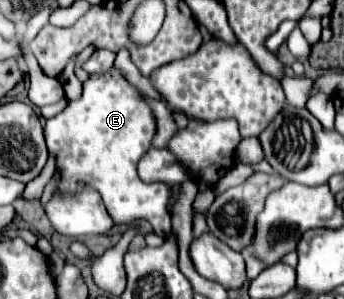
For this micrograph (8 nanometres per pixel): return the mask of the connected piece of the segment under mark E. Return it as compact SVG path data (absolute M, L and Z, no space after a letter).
M120 71L92 75L84 83L82 97L70 101L62 113L46 121L46 145L48 151L56 155L58 169L62 171L62 181L56 191L74 191L78 181L82 181L102 195L104 207L114 223L148 219L154 233L166 237L172 231L170 189L166 183L146 185L136 173L140 157L152 147L154 133L156 121L150 107L142 101L142 93L132 87Z

